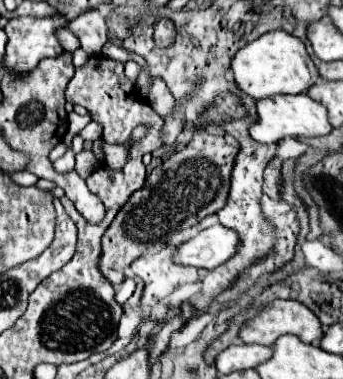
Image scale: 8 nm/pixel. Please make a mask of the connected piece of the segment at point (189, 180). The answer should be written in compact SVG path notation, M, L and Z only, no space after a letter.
M185 121L185 127L191 129L191 143L181 151L175 151L163 165L147 175L145 185L131 195L125 207L121 207L101 239L99 271L113 283L113 287L121 285L123 269L143 255L149 245L167 243L173 233L197 225L225 205L233 159L239 151L237 141L221 129L213 131L197 127L191 121Z

